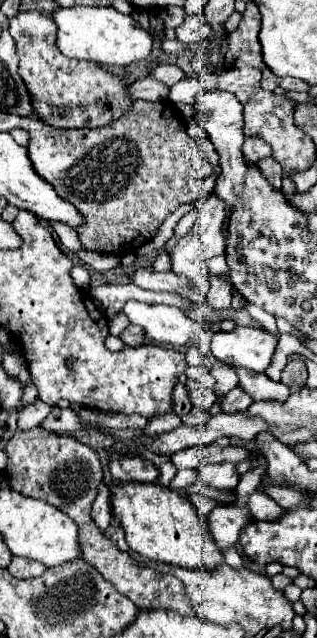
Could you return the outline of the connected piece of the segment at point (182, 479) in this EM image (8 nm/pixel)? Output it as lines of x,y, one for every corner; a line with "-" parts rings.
178,470
178,474
170,482
170,488
176,490
176,492
182,492
184,488
192,486
198,480
200,480
200,472
198,470

